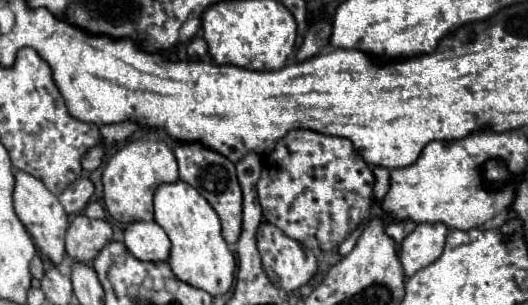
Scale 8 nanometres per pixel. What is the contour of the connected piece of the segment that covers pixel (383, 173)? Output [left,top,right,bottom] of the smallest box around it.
[374,168,390,200]

